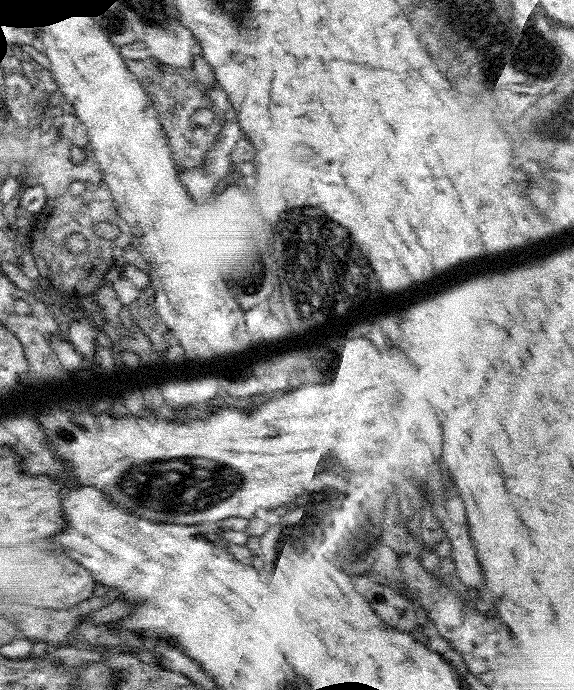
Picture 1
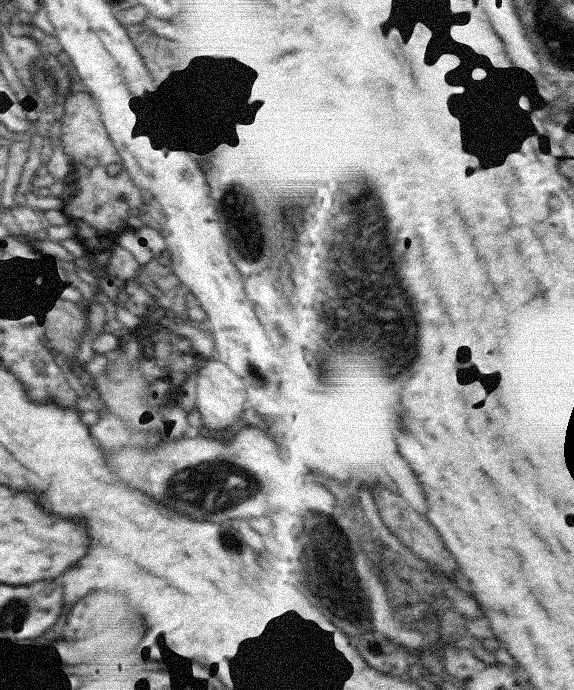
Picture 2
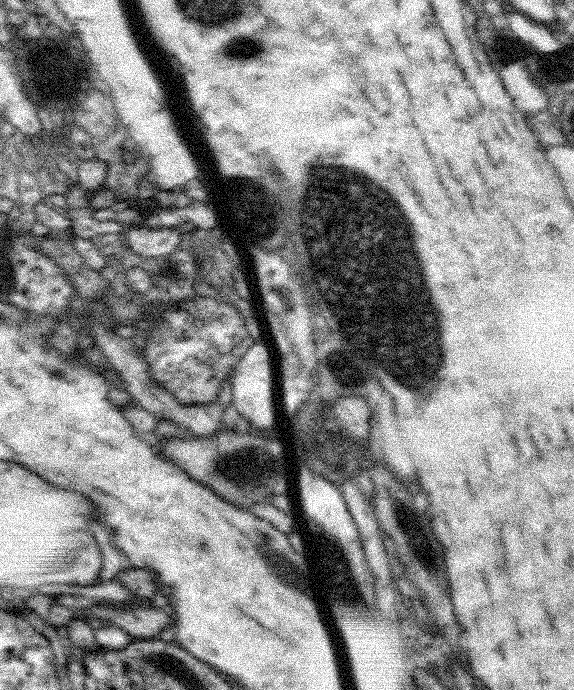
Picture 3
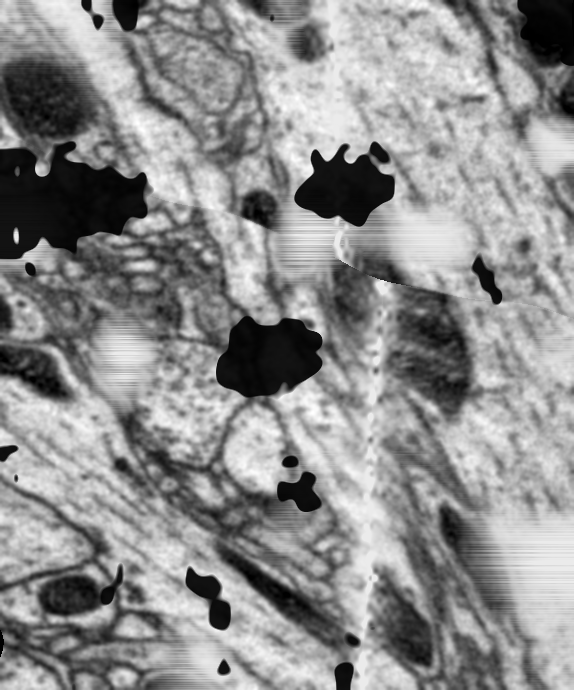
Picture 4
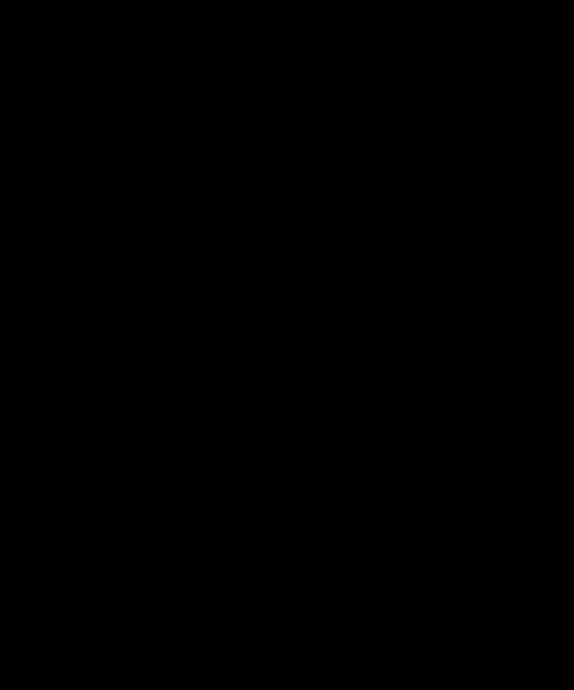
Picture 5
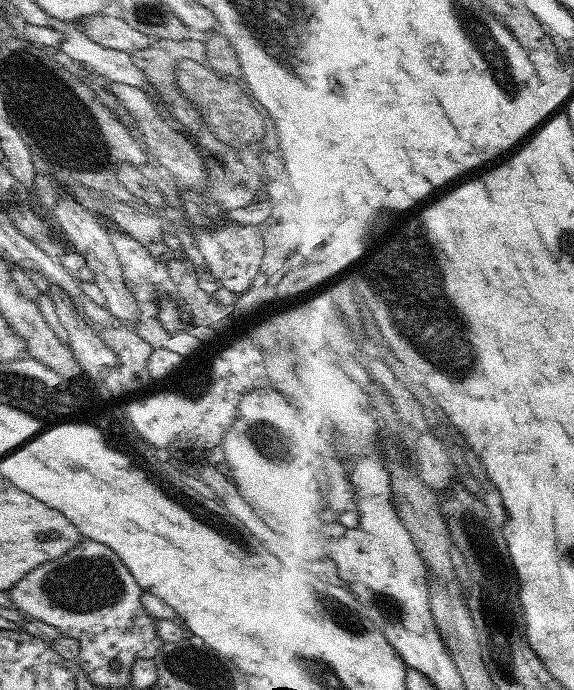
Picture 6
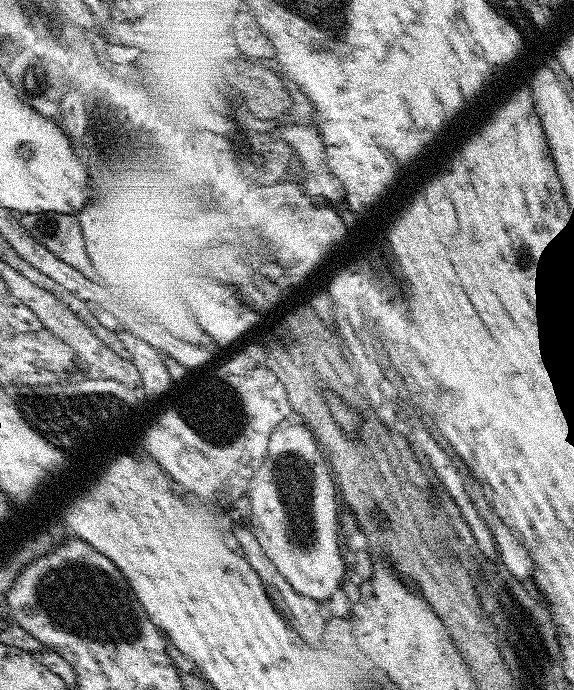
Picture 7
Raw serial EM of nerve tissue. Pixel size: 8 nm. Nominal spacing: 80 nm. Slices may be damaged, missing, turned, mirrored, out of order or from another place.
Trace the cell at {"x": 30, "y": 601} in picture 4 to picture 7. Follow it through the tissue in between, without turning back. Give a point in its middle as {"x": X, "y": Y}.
{"x": 83, "y": 610}

